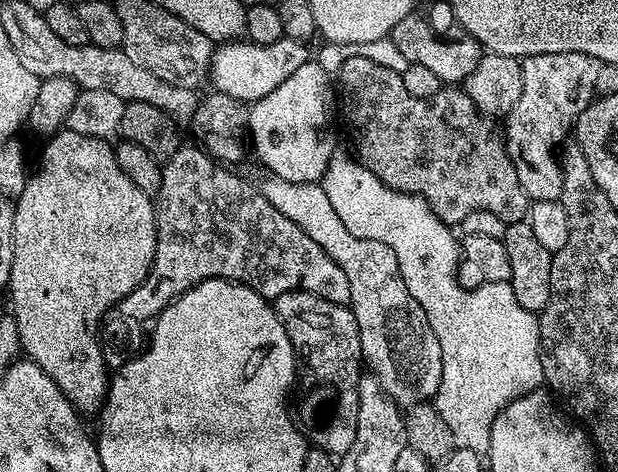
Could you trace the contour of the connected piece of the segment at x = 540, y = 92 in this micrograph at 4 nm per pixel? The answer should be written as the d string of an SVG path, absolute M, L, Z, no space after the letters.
M544 53L520 58L520 63L523 95L504 118L505 146L509 148L515 175L519 175L519 187L523 187L530 202L560 201L563 175L559 146L568 133L570 136L581 112L595 99L595 79L602 62L586 53Z

